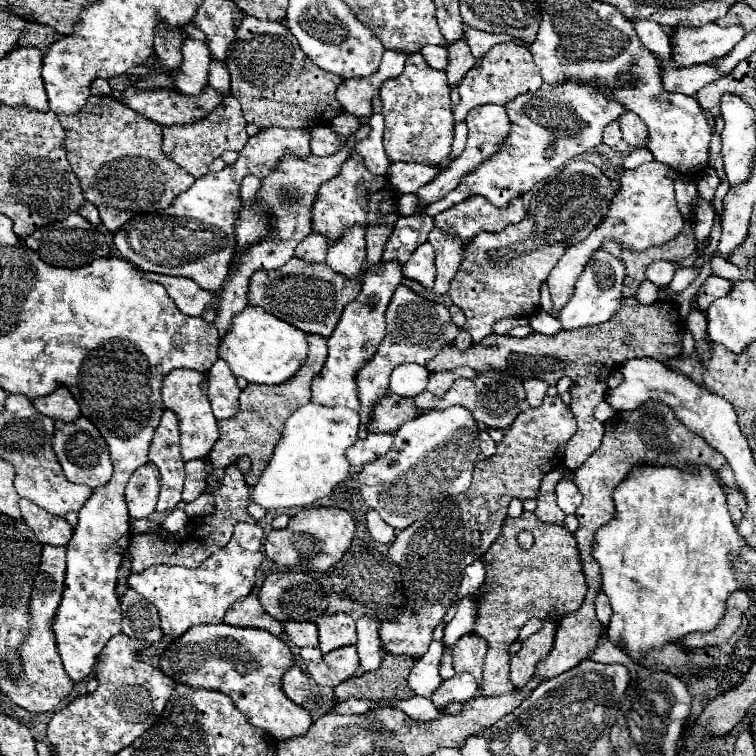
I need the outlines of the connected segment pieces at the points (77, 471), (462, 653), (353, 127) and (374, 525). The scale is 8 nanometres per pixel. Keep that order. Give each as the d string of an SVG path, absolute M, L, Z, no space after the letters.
M78 417L72 423L54 423L54 439L52 439L52 449L62 465L62 471L70 483L82 483L88 487L102 487L108 483L112 477L112 463L108 455L108 445L102 439L100 431L86 419Z
M474 633L462 635L452 649L456 673L468 671L478 683L482 683L482 663L484 663L486 649L488 649L488 643L482 637Z
M342 113L342 115L338 115L338 117L332 121L332 131L340 133L342 137L348 137L350 133L358 131L358 127L360 127L360 119L358 119L358 117L352 117L352 115L348 115L348 113Z
M370 509L370 511L366 513L366 527L368 527L370 535L372 535L376 541L384 543L384 545L388 545L388 543L394 539L394 529L392 529L388 523L384 523L374 509Z

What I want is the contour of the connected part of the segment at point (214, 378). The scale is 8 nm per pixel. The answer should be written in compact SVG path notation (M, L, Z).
M218 359L208 371L208 399L212 403L216 419L226 419L236 415L238 395L240 387L237 385L236 377L232 375L228 363Z

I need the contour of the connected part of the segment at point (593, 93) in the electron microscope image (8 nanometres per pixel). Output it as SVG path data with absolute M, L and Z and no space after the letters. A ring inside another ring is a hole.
M568 81L560 87L544 83L536 93L510 99L504 109L510 117L510 133L500 145L500 151L480 163L472 175L466 175L456 191L428 205L422 213L438 215L472 195L482 195L492 205L506 207L516 195L530 191L534 183L556 175L572 157L594 149L602 141L602 129L624 113L624 107L614 99L608 99L604 91L596 91L592 83L580 81Z

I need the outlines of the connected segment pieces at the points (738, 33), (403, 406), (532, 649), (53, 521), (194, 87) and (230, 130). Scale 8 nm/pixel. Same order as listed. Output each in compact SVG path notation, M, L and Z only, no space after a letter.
M676 23L670 33L670 59L676 67L714 63L728 55L742 37L744 29L738 25L720 27L706 23L694 27L690 23Z
M388 389L388 395L376 403L372 409L372 423L368 423L370 433L394 433L402 423L416 417L416 405L412 397L396 395Z
M544 621L542 629L538 633L530 635L526 641L522 641L522 649L516 655L512 655L510 681L516 687L522 689L534 675L536 663L540 663L548 657L548 651L552 651L554 633L556 633L556 623Z
M20 499L20 511L26 525L36 533L40 543L66 545L74 533L64 517L52 515L28 499Z
M186 39L182 45L182 65L174 75L174 87L186 95L198 95L208 85L208 65L206 43Z
M232 93L226 95L224 101L212 113L208 113L202 121L188 123L188 125L168 125L162 131L164 131L162 133L164 155L168 155L168 159L172 159L176 165L188 171L194 179L204 177L208 173L210 163L216 157L220 157L224 151L240 151L248 141L246 121L244 121L240 103Z

